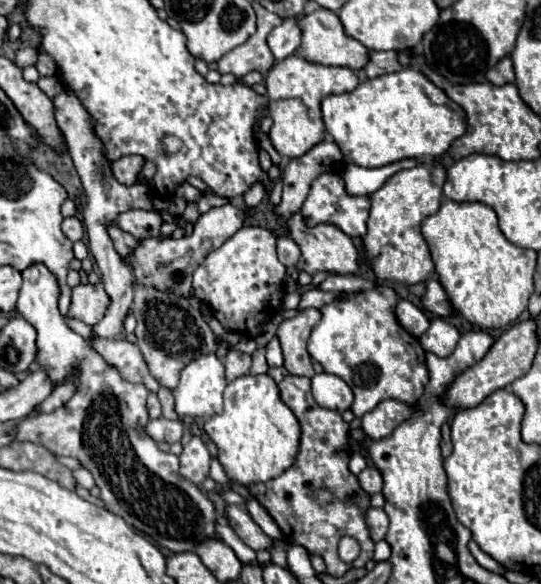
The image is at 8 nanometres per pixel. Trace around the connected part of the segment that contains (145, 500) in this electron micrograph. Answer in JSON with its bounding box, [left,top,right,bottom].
[16,264,216,552]

